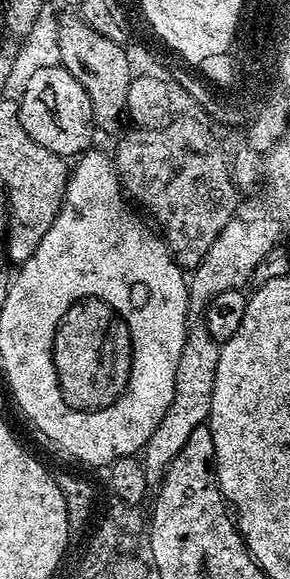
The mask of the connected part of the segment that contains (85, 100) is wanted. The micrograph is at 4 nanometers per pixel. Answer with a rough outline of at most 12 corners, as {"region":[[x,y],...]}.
{"region":[[64,66],[19,99],[22,125],[50,153],[93,146],[92,103]]}

